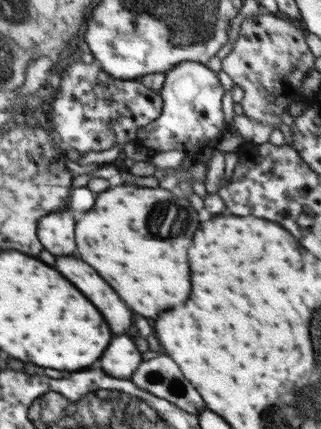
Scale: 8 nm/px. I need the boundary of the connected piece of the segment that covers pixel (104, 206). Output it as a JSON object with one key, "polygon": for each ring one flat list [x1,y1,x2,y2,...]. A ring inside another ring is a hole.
{"polygon":[[115,186,95,196,95,204,87,210,81,220,75,222,75,242,79,242,79,258,89,266,95,266,107,282,113,282,119,290,119,298,135,310,135,314,145,318,155,318,159,312,183,304,189,296,189,268,187,268,187,248,189,238,185,226,191,222,193,230,197,226,195,210,189,206,185,196,173,196,173,191,161,188,137,188,137,186],[151,206,157,210,151,216]]}

